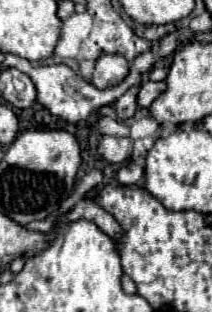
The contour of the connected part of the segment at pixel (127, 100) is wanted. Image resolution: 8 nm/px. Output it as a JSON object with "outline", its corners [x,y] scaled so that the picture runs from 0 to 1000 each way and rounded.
{"outline":[[[613,282],[585,308],[566,308],[547,327],[538,327],[538,353],[547,353],[547,372],[566,385],[604,385],[632,372],[642,359],[642,301],[651,301],[651,282]]]}

